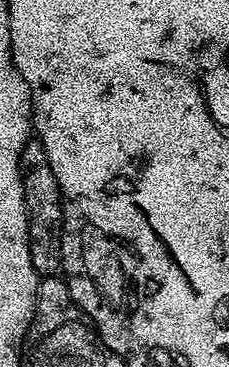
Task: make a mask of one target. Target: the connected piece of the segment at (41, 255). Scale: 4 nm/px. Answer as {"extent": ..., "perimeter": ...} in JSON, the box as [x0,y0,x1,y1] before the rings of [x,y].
{"extent":[20,139,64,278],"perimeter":[[[30,139],[24,145],[20,156],[20,178],[24,188],[24,202],[28,208],[30,263],[41,278],[55,277],[62,269],[64,203],[60,199],[58,179],[54,179],[54,171],[50,171],[50,159],[46,159],[44,145],[38,139]]]}

